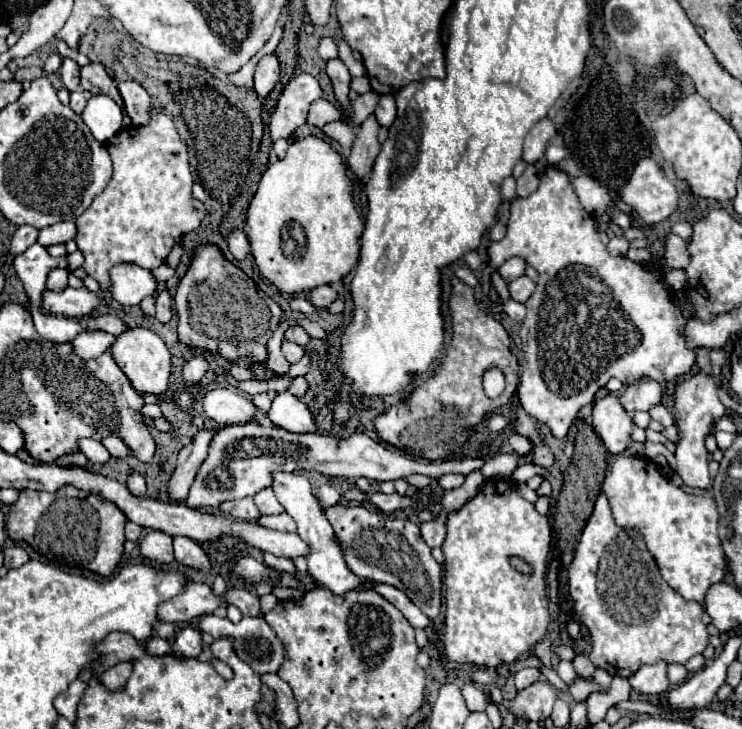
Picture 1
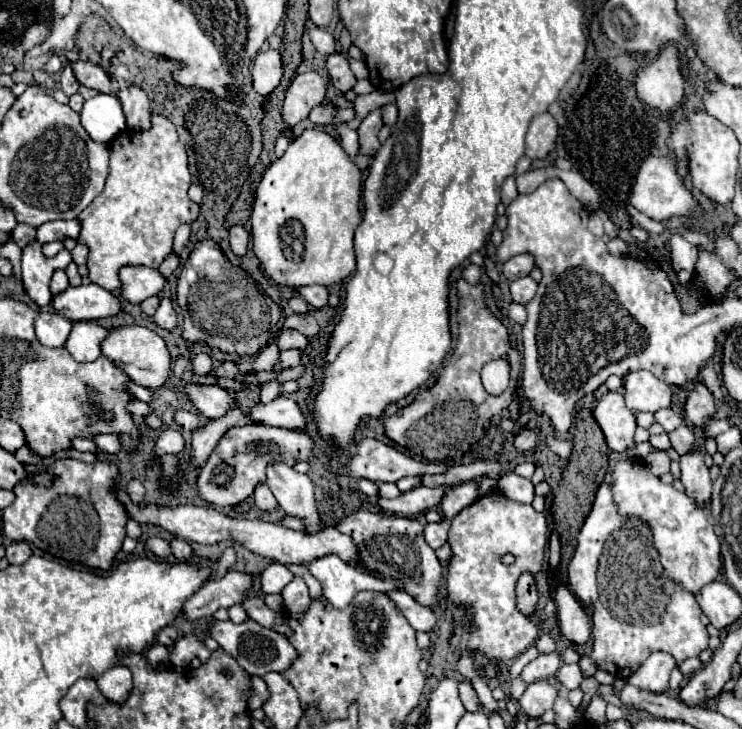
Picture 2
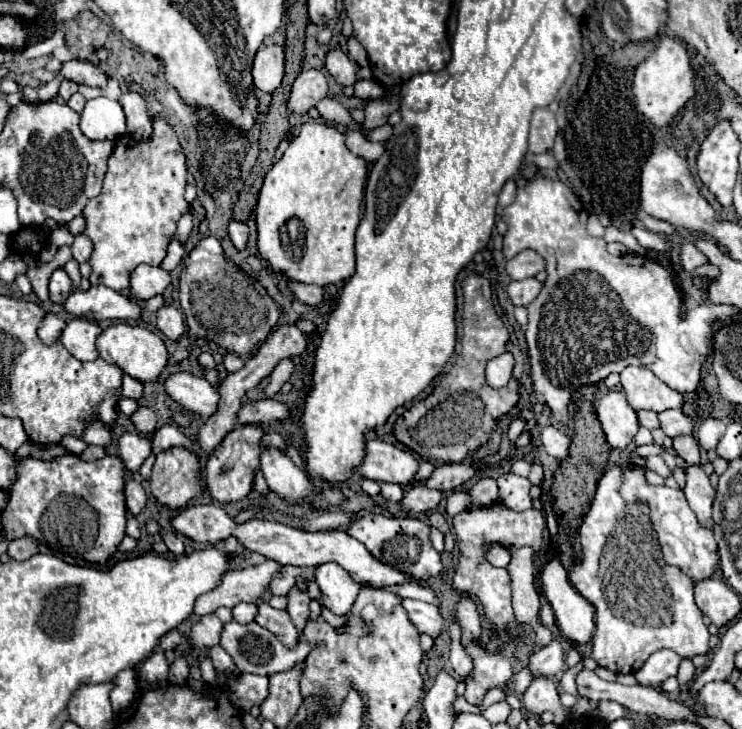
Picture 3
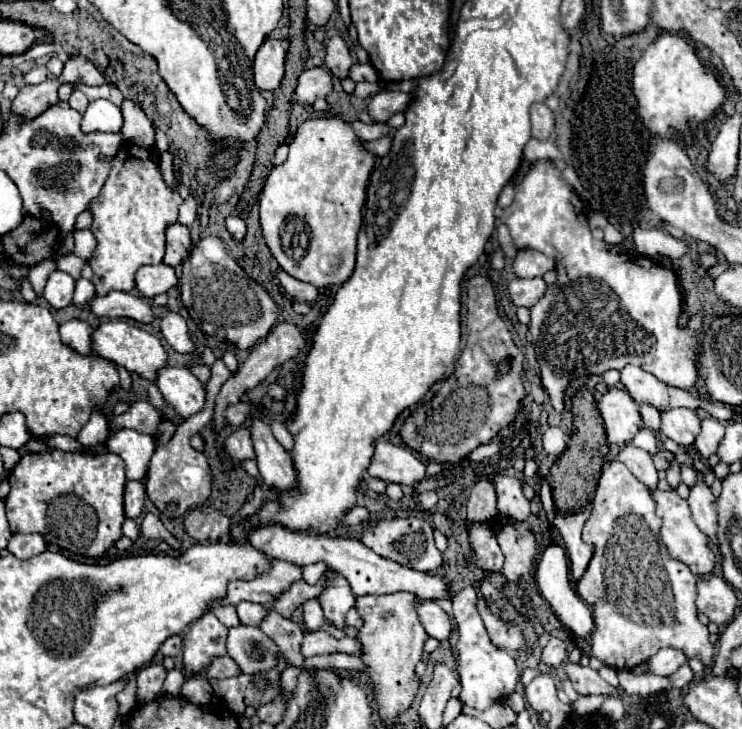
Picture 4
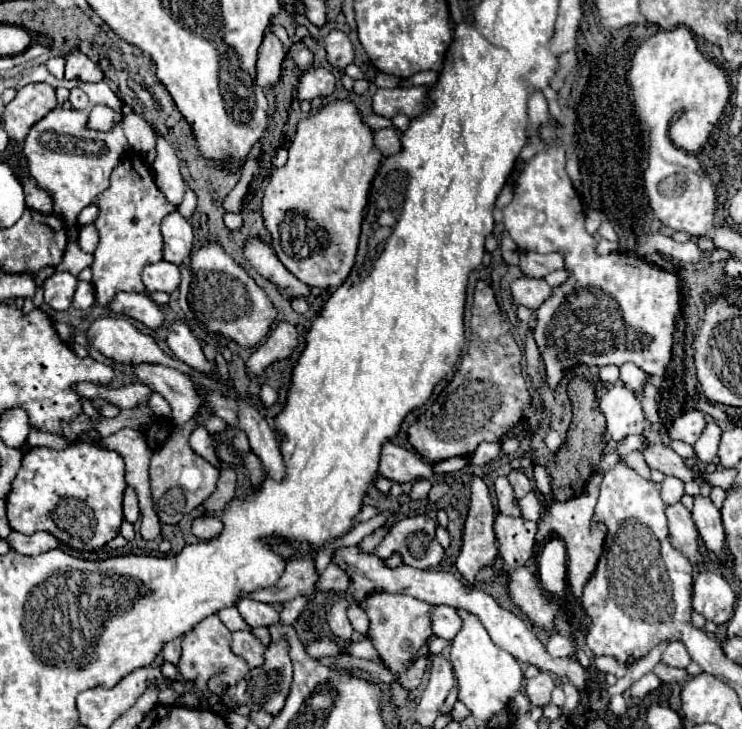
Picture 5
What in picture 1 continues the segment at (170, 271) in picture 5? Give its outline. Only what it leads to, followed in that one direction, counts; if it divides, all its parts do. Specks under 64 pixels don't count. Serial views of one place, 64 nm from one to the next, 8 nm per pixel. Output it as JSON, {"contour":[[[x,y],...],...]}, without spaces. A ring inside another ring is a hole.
{"contour":[[[116,264],[110,270],[112,276],[112,296],[122,306],[140,304],[146,296],[154,296],[158,282],[150,270],[136,264]]]}

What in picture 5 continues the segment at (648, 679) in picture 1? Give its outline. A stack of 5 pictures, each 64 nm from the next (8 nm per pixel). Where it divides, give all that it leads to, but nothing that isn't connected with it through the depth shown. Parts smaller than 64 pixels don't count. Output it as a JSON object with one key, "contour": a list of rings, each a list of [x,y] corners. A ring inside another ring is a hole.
{"contour":[[[670,642],[664,656],[662,656],[662,662],[668,666],[686,668],[692,662],[692,658],[690,658],[690,654],[682,642]]]}

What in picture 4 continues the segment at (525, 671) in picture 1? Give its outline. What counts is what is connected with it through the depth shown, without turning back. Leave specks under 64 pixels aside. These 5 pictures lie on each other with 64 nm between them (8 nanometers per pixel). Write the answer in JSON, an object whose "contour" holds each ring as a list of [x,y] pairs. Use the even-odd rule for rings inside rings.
{"contour":[[[550,638],[548,644],[542,650],[542,662],[548,668],[556,668],[562,662],[568,660],[568,650],[566,650],[566,642],[560,638]]]}

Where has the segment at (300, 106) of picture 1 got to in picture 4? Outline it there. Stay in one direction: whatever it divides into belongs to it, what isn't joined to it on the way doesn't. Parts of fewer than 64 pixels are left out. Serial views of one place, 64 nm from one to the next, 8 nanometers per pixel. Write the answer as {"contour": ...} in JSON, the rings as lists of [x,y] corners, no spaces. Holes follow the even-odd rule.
{"contour":[[[324,68],[304,70],[298,78],[296,100],[298,104],[314,104],[316,98],[326,98],[332,92],[332,76]]]}

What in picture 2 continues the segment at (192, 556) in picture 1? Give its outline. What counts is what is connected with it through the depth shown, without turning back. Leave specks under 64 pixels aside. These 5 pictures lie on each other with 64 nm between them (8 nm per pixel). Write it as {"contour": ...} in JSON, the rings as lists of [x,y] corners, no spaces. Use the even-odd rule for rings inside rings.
{"contour":[[[172,538],[172,540],[170,540],[170,548],[172,548],[172,554],[176,556],[178,562],[190,560],[190,556],[192,556],[192,550],[190,550],[188,542],[182,540],[182,538]]]}

